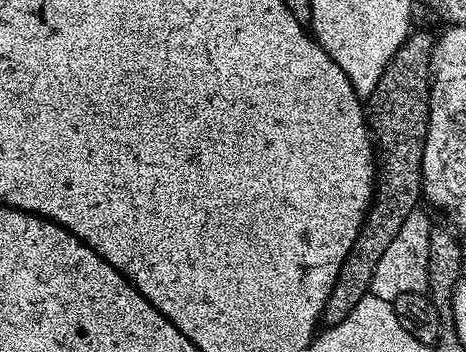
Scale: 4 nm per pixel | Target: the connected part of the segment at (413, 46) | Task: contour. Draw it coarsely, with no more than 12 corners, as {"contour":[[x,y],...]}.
{"contour":[[411,32],[365,98],[374,196],[322,321],[370,292],[423,200],[435,34]]}

